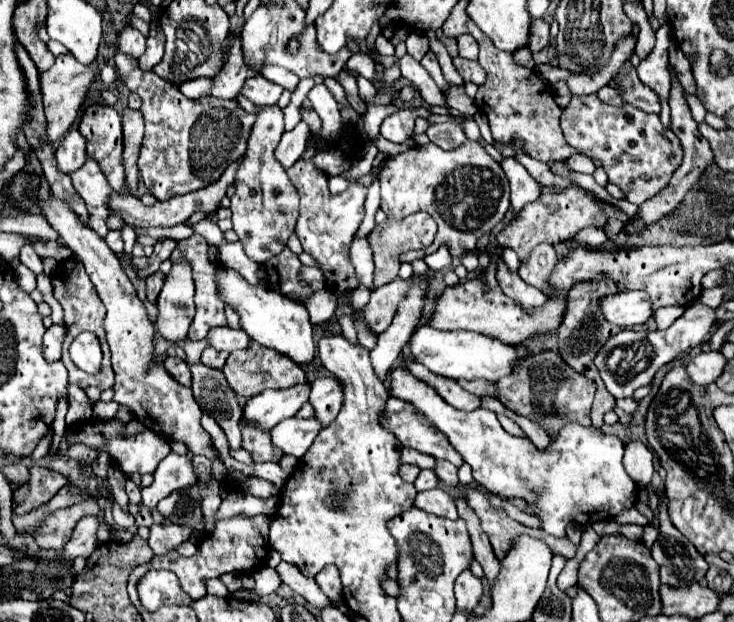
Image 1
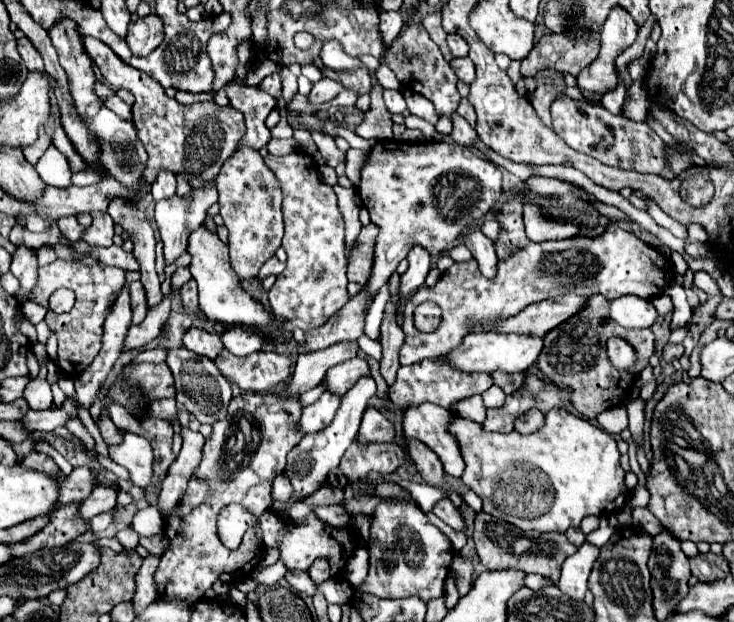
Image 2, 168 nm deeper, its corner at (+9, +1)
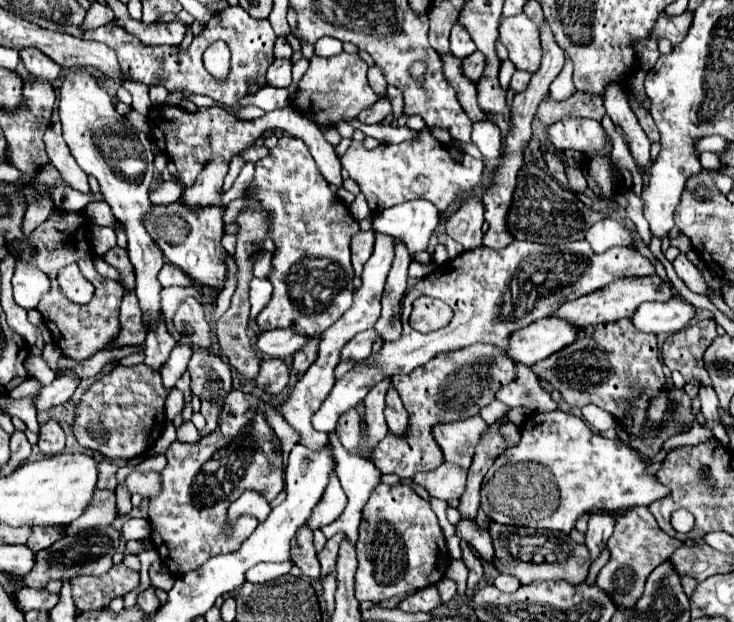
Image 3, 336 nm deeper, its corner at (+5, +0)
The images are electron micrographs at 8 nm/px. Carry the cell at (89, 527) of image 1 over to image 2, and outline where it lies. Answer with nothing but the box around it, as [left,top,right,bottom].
[79,486,117,520]

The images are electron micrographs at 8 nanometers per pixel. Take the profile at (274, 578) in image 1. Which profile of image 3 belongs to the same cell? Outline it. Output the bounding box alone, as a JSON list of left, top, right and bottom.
[309,473,347,529]

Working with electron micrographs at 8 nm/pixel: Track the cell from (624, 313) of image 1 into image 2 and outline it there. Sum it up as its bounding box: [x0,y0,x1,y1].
[609,294,657,328]

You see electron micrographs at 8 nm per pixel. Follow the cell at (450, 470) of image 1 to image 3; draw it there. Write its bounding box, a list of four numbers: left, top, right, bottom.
[385,385,409,435]

